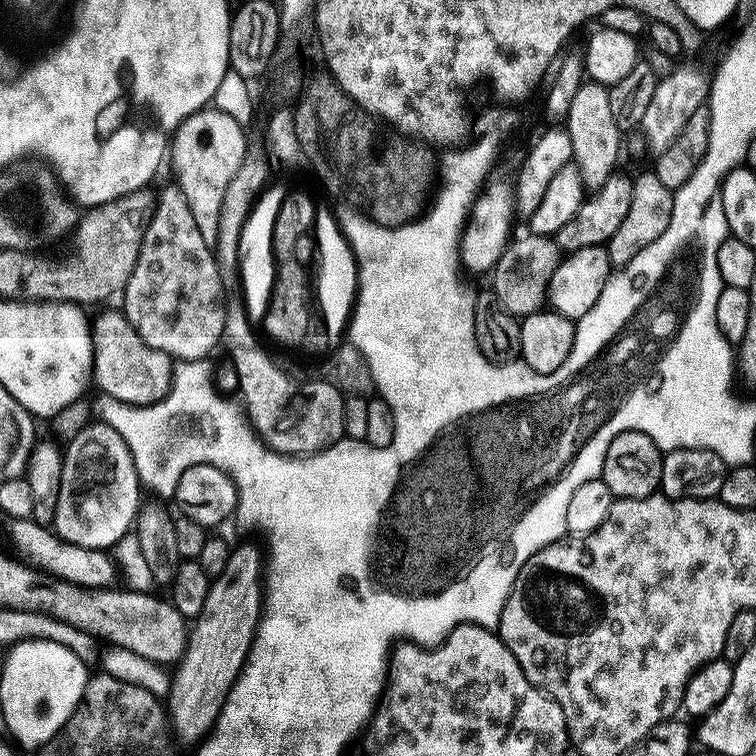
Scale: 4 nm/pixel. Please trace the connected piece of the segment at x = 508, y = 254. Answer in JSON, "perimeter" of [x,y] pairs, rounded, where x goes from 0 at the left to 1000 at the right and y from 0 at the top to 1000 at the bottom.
{"perimeter":[[[697,311],[689,317],[680,319],[679,316],[668,327],[648,365],[649,385],[655,386],[667,407],[684,421],[705,418],[706,414],[721,406],[725,381],[743,348],[743,329],[730,312]]]}

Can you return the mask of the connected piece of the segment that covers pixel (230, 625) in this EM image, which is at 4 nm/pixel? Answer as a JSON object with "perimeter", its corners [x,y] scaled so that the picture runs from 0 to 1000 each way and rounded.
{"perimeter":[[[333,722],[308,724],[304,743],[299,743],[299,754],[284,763],[275,774],[272,802],[267,802],[263,815],[258,816],[249,839],[249,853],[243,856],[243,866],[231,880],[233,890],[228,894],[228,911],[220,921],[220,947],[225,954],[226,967],[243,984],[269,980],[286,962],[286,951],[291,947],[294,934],[299,929],[302,915],[310,907],[312,893],[323,885],[323,872],[339,841],[339,824],[344,819],[347,803],[347,738]]]}

